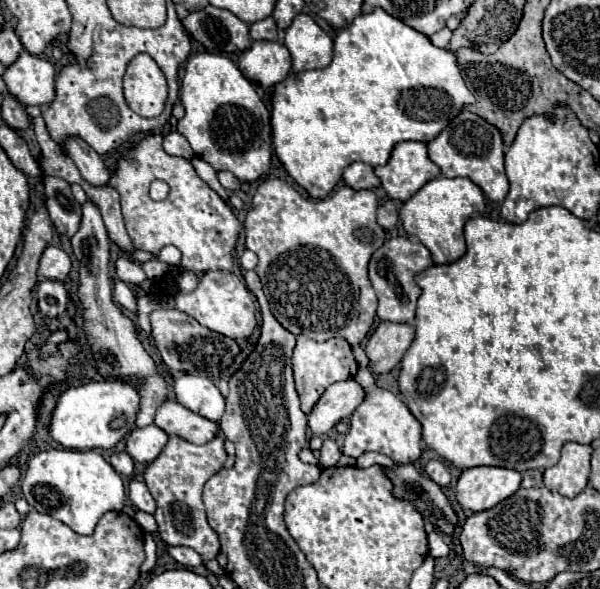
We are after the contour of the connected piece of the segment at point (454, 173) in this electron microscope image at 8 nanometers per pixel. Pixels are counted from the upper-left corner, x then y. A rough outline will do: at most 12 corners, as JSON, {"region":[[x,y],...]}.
{"region":[[461,111],[427,145],[443,177],[471,179],[491,201],[509,181],[503,139]]}

